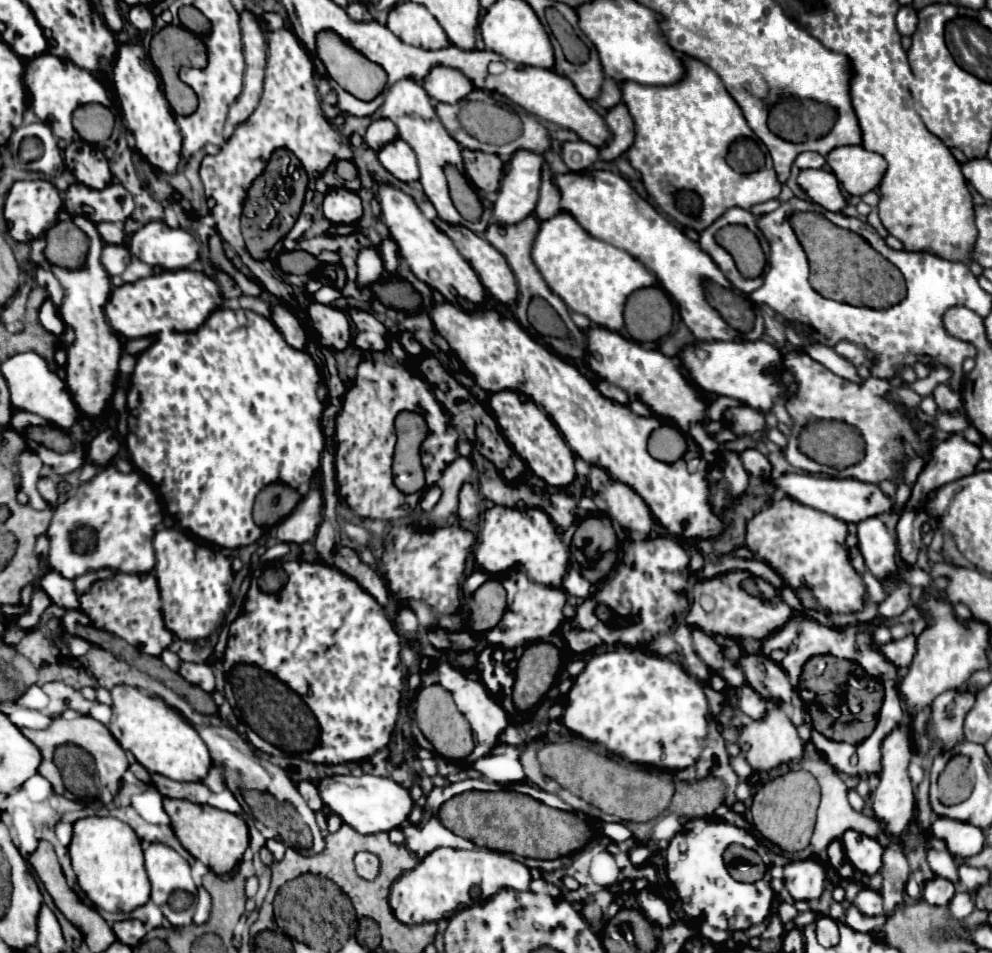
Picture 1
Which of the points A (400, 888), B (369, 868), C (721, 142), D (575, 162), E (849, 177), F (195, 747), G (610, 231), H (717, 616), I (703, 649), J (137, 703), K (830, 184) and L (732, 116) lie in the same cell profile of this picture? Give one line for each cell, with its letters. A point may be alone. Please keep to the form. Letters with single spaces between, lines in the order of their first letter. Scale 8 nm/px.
A
B
C L
D
E
F J
G
H
I
K

